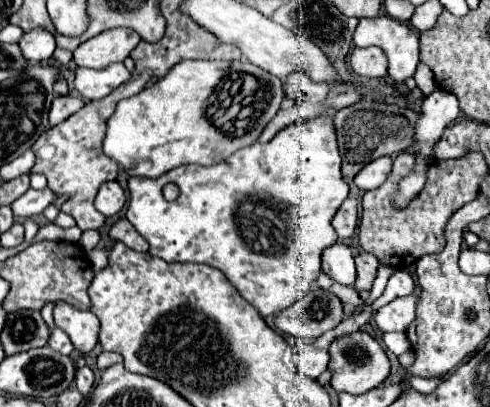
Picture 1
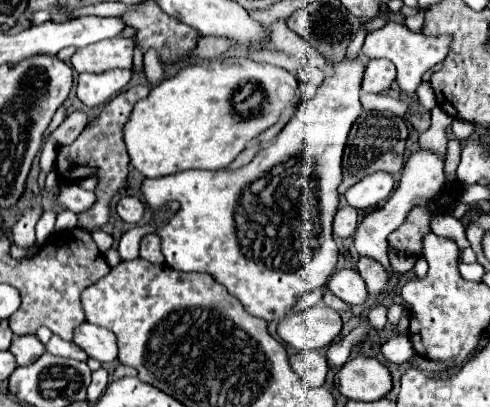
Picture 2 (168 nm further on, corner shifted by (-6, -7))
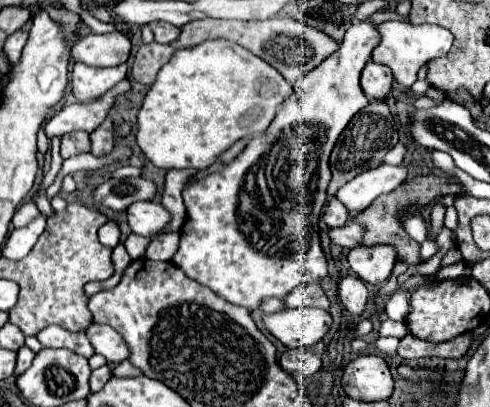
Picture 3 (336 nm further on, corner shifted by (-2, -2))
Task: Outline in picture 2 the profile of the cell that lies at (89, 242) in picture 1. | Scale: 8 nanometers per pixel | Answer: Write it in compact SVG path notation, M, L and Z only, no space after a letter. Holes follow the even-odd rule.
M94 230L92 232L92 238L94 238L94 242L96 242L96 246L100 248L100 252L106 252L106 250L110 250L110 246L112 246L112 236L106 232L106 230Z

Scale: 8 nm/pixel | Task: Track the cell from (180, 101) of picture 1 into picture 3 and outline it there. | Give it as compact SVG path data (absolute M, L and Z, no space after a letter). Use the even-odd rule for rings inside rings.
M206 41L206 43L200 43L192 49L180 49L174 53L174 57L160 69L156 81L150 85L148 93L144 95L144 101L142 101L142 107L138 109L138 115L136 115L136 123L138 123L138 131L136 131L136 145L140 147L140 151L144 153L144 157L148 161L152 161L152 165L160 167L160 169L206 169L208 165L216 163L218 157L228 149L232 147L238 139L246 137L246 135L256 135L256 133L262 133L262 129L266 131L270 121L274 119L278 107L282 105L284 99L288 99L288 95L292 95L292 85L268 63L264 63L260 57L252 55L250 51L246 51L244 47L236 45L236 43L230 43L230 41Z

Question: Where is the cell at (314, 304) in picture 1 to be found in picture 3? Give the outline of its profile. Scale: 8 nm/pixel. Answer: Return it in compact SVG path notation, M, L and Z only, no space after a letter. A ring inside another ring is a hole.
M284 309L264 315L266 329L286 347L312 347L328 333L332 315L324 309Z

